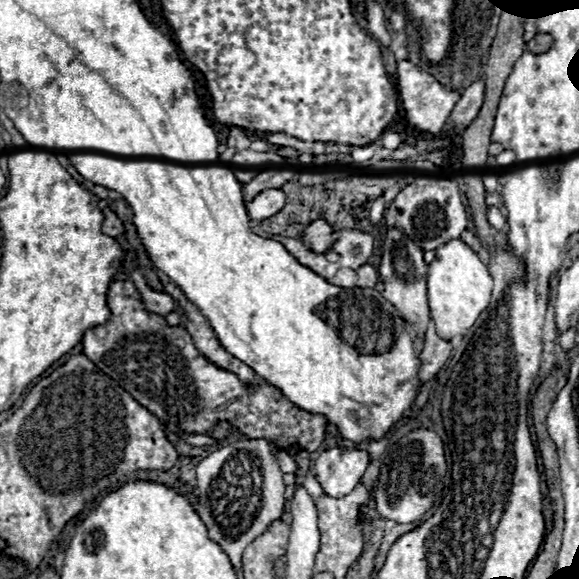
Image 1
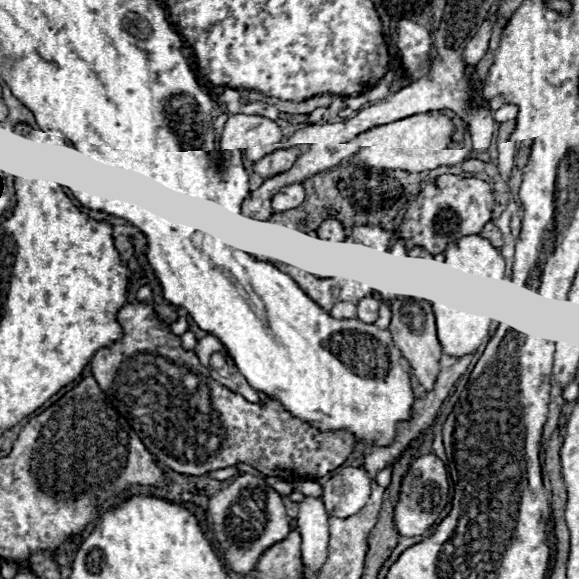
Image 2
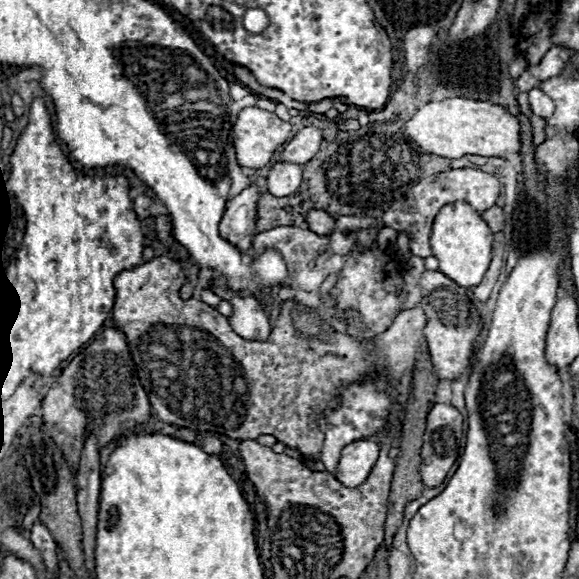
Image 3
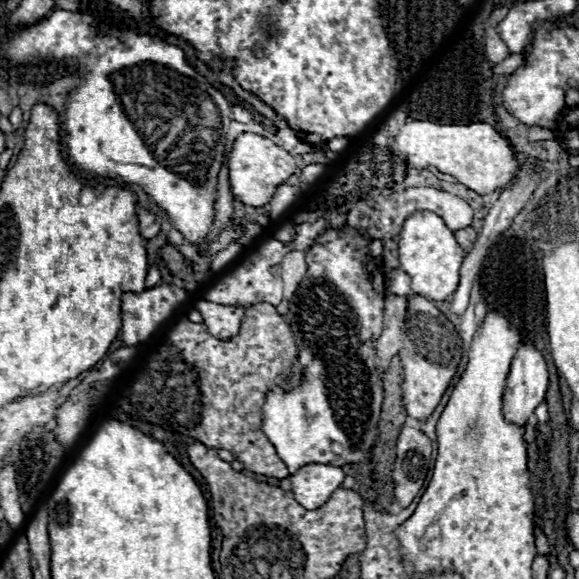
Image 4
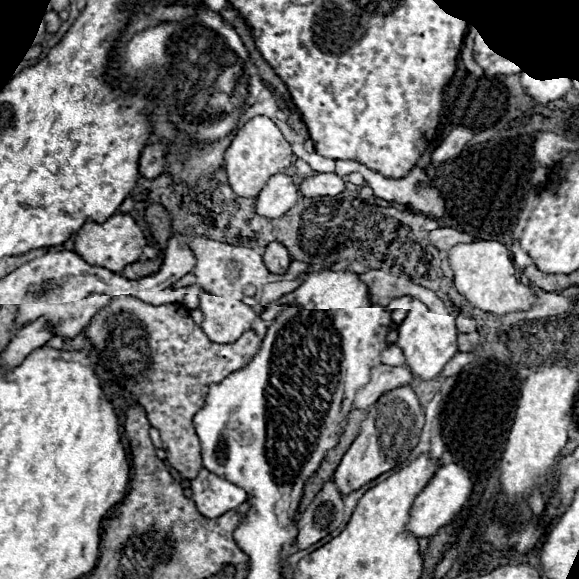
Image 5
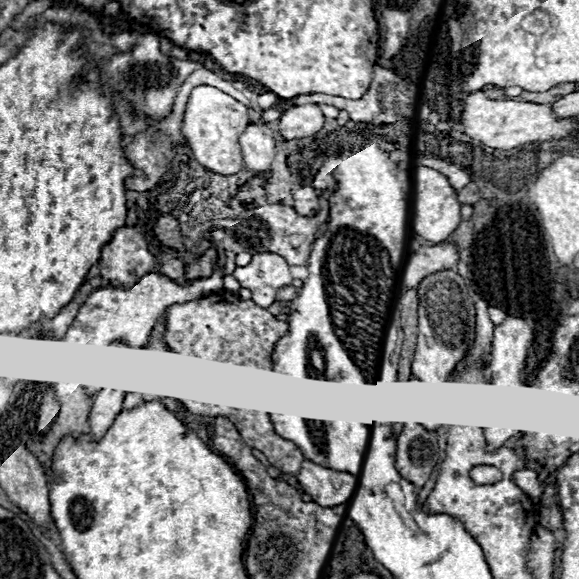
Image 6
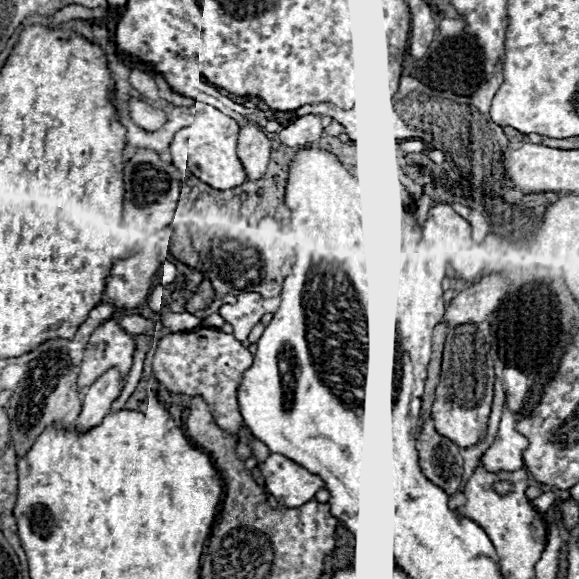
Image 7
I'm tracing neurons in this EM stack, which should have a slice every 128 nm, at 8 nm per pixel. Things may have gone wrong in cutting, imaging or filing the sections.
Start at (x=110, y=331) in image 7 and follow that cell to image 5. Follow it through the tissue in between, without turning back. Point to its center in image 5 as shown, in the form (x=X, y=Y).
(x=46, y=292)

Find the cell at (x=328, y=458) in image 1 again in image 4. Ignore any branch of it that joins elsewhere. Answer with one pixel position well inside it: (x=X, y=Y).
(x=313, y=486)

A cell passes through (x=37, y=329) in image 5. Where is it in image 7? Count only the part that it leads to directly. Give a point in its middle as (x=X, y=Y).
(x=97, y=402)

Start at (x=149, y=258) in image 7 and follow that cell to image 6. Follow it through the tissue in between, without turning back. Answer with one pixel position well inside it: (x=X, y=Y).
(x=123, y=262)

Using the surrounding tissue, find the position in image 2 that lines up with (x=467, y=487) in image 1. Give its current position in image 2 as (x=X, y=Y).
(x=472, y=517)

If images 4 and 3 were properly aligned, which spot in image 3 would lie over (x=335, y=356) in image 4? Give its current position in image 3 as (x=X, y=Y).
(x=367, y=340)

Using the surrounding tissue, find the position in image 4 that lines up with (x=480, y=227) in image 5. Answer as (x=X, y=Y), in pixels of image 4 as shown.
(x=454, y=118)

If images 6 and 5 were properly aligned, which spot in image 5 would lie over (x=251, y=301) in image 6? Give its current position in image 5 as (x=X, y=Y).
(x=204, y=328)

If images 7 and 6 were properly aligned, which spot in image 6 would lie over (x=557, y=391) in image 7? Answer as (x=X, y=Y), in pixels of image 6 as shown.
(x=546, y=339)

